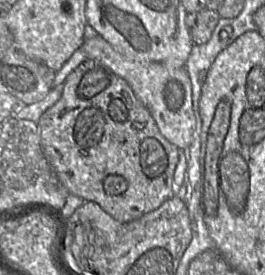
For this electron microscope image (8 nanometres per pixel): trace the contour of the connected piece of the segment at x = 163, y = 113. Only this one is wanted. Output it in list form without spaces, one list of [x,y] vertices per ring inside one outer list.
[[[100,35],[84,40],[80,49],[86,59],[100,62],[115,75],[123,78],[135,96],[153,117],[161,135],[178,149],[186,149],[192,141],[196,125],[192,103],[190,78],[184,67],[172,68],[156,62],[138,62],[126,59]]]

